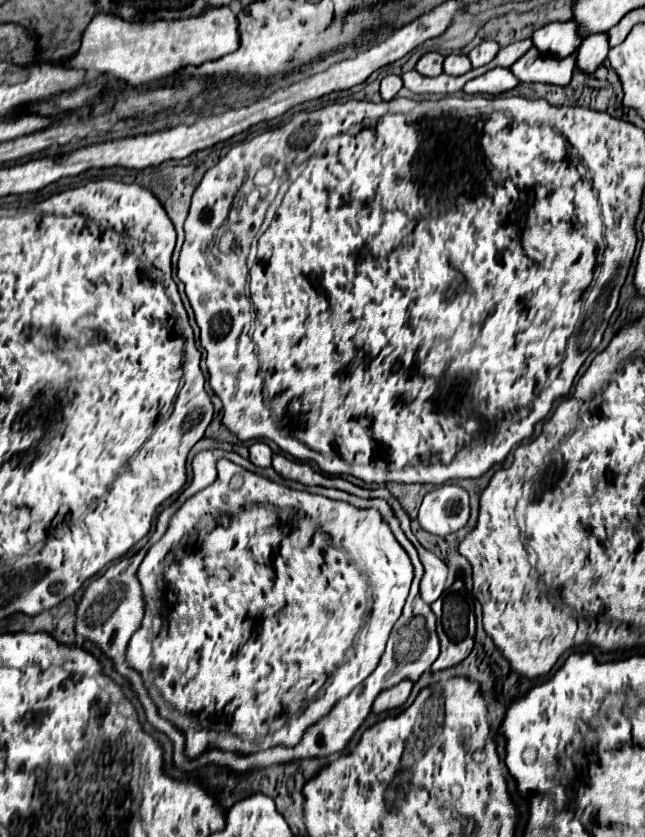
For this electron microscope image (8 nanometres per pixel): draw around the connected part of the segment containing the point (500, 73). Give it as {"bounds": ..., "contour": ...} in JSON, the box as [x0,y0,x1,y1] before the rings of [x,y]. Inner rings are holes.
{"bounds":[464,69,520,95],"contour":[[[492,69],[464,85],[464,93],[468,95],[500,95],[514,89],[520,81],[512,75],[510,69]]]}

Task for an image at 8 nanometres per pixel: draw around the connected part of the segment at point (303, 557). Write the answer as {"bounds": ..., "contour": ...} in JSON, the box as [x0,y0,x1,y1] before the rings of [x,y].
{"bounds":[126,459,414,759],"contour":[[[220,459],[216,469],[218,469],[218,479],[204,491],[190,497],[172,515],[168,531],[148,549],[140,569],[136,571],[136,577],[144,585],[146,615],[142,619],[140,629],[132,635],[126,647],[126,663],[128,667],[136,669],[142,675],[144,687],[148,689],[154,705],[158,707],[158,713],[164,719],[168,719],[176,729],[180,727],[184,731],[184,737],[186,737],[184,755],[188,759],[198,759],[204,751],[210,751],[210,749],[250,755],[250,753],[258,753],[278,745],[288,747],[296,745],[302,739],[304,731],[312,727],[312,723],[318,723],[320,719],[324,719],[324,715],[328,715],[328,711],[332,711],[332,707],[344,695],[348,695],[356,685],[360,685],[376,669],[376,663],[380,663],[380,655],[384,653],[388,635],[402,613],[402,607],[414,577],[412,563],[406,551],[402,549],[400,543],[396,543],[396,537],[392,535],[388,523],[382,519],[382,515],[376,509],[356,509],[344,501],[332,501],[320,495],[310,495],[304,491],[278,485],[262,475],[242,469],[240,465],[228,459]]]}

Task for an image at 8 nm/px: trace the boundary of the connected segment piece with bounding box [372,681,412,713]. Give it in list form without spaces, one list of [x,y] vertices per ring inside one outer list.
[[[402,681],[402,683],[398,683],[396,687],[382,691],[382,693],[378,695],[378,699],[374,701],[374,709],[372,709],[372,711],[374,711],[374,713],[384,713],[384,711],[402,707],[402,705],[408,701],[410,691],[412,691],[412,683],[408,683],[408,681]]]

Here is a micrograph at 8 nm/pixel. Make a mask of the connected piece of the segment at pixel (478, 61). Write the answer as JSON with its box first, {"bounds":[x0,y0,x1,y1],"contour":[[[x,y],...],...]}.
{"bounds":[468,41,498,67],"contour":[[[482,41],[478,47],[474,47],[470,53],[468,53],[468,59],[472,63],[472,67],[482,67],[486,63],[490,63],[496,53],[498,53],[498,43],[492,43],[492,41]]]}

